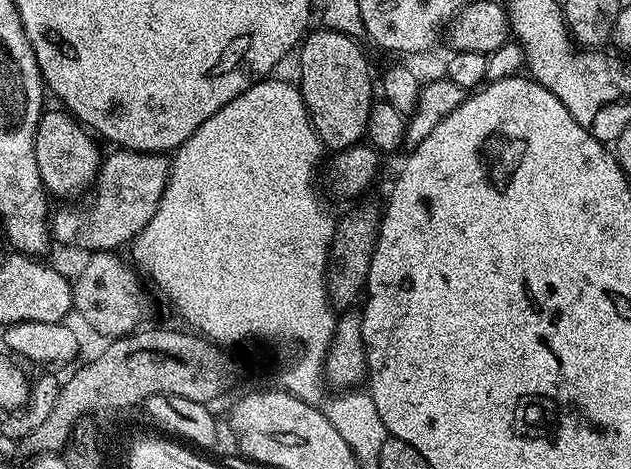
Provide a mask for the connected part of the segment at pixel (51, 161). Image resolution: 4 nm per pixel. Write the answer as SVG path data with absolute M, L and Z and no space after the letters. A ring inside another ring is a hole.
M47 108L38 121L34 136L36 167L40 167L42 185L51 198L78 199L78 196L81 198L93 186L104 153L98 150L99 142L91 130L69 113L58 109Z

